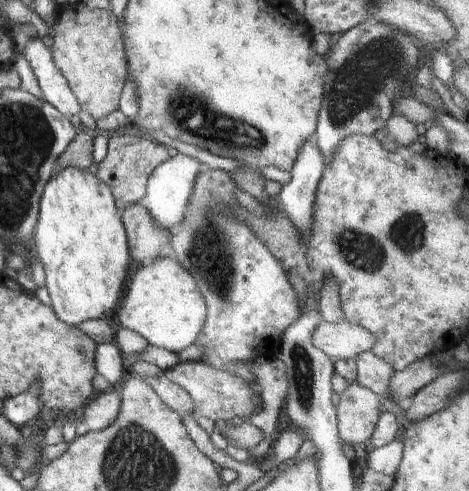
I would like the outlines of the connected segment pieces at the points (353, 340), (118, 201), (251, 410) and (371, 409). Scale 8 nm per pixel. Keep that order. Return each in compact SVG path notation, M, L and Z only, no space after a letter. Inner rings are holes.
M346 320L339 324L320 321L312 342L322 350L322 356L328 354L335 362L337 359L354 359L358 354L372 350L375 339L371 333Z
M116 134L108 139L107 154L98 164L97 173L100 180L108 184L115 199L116 208L122 215L125 209L132 204L139 203L146 194L146 184L154 168L169 160L170 155L164 145L154 141L149 136L133 136L130 134Z
M200 361L180 362L172 368L166 368L164 375L174 384L182 386L192 401L197 403L196 417L208 417L214 421L228 421L232 418L254 417L261 410L258 406L260 398L250 384L246 386L246 382L240 376L232 376L230 372L216 370L216 368L202 364Z
M357 381L348 382L346 389L339 395L340 402L336 408L340 439L346 445L364 446L374 433L380 413L384 409L383 401L374 392L358 384Z

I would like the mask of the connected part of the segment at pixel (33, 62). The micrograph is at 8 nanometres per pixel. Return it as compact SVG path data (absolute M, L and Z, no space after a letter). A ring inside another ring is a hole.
M30 36L24 46L23 56L30 62L32 73L42 89L45 100L68 118L79 115L80 104L68 87L66 78L56 68L50 48L44 46L39 36Z

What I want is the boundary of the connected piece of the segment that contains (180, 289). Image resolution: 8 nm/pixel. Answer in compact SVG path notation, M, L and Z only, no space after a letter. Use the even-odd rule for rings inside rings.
M160 256L127 278L115 314L122 327L140 334L149 344L180 352L192 346L206 320L206 305L196 282L173 258Z

